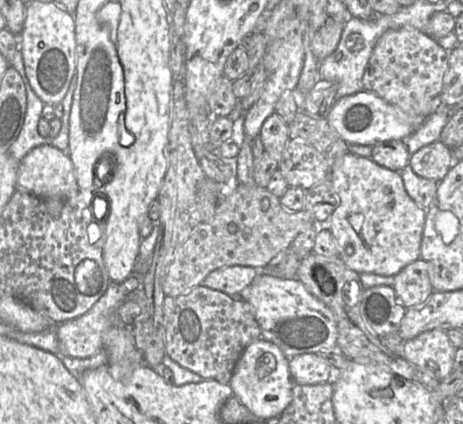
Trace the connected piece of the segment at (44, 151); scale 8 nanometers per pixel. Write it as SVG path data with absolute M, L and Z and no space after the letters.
M48 144L34 147L20 160L16 187L17 191L28 192L42 199L47 212L52 217L58 217L64 200L74 196L79 190L74 167L68 153Z

